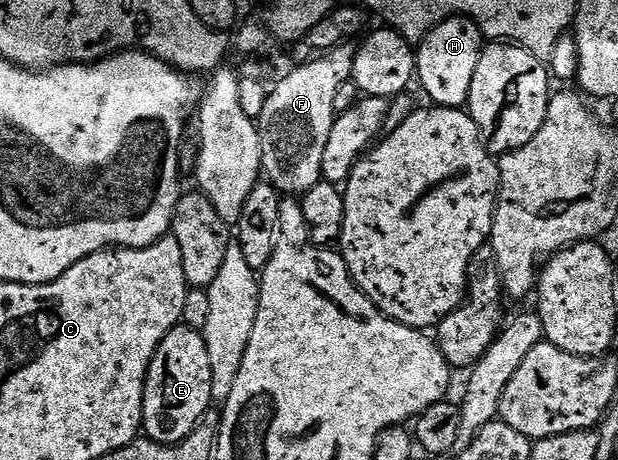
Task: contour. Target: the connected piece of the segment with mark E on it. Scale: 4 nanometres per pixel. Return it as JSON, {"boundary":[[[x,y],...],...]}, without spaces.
{"boundary":[[[185,326],[174,328],[160,342],[156,354],[150,363],[146,375],[146,389],[144,390],[144,406],[142,407],[142,426],[145,435],[158,444],[180,444],[192,430],[202,423],[202,415],[211,411],[212,401],[212,365],[208,363],[208,346],[201,332]]]}

